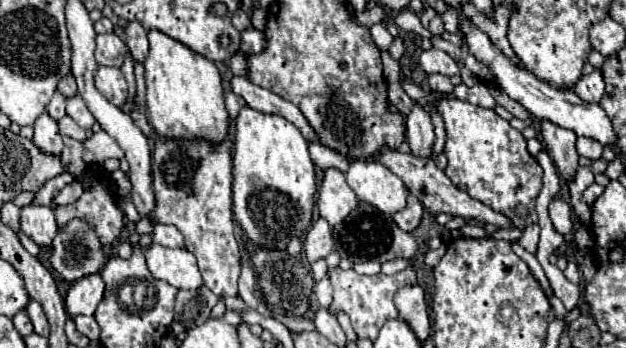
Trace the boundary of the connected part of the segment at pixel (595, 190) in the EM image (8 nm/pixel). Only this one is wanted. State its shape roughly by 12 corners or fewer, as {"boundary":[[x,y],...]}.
{"boundary":[[596,183],[582,191],[582,201],[592,203],[602,195],[602,185]]}

